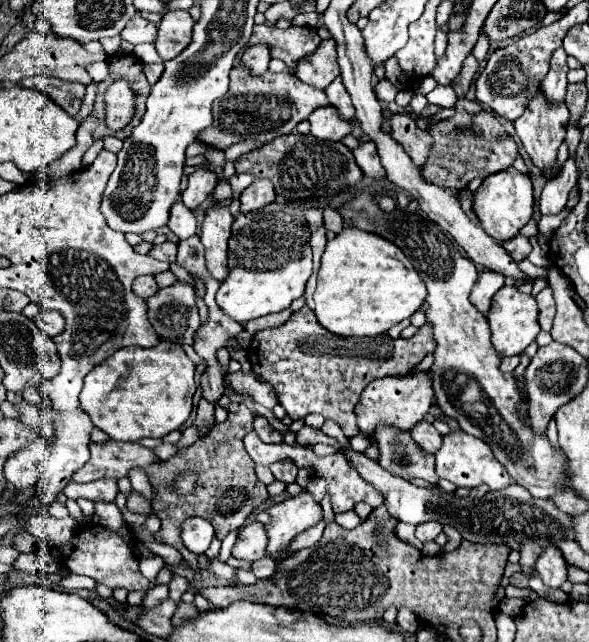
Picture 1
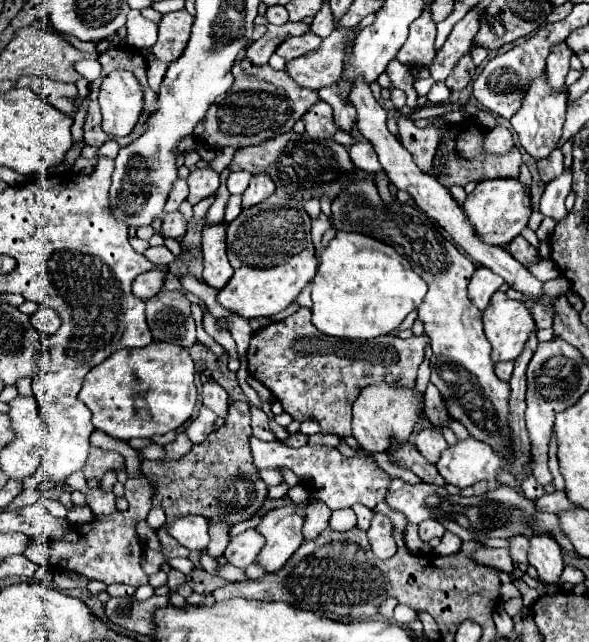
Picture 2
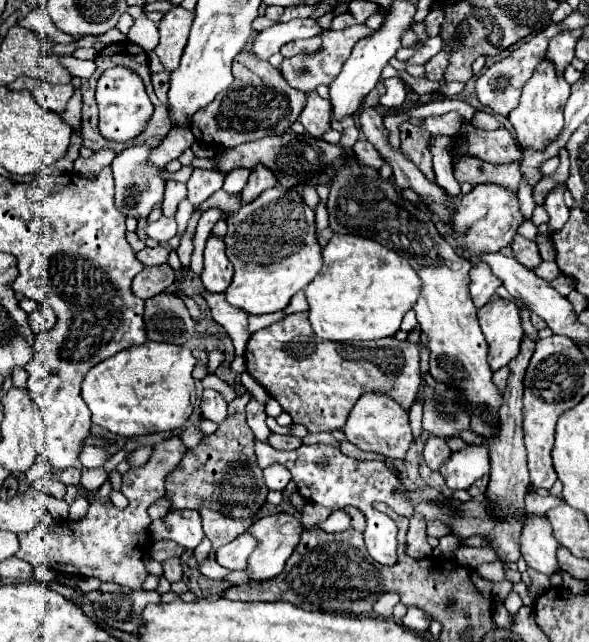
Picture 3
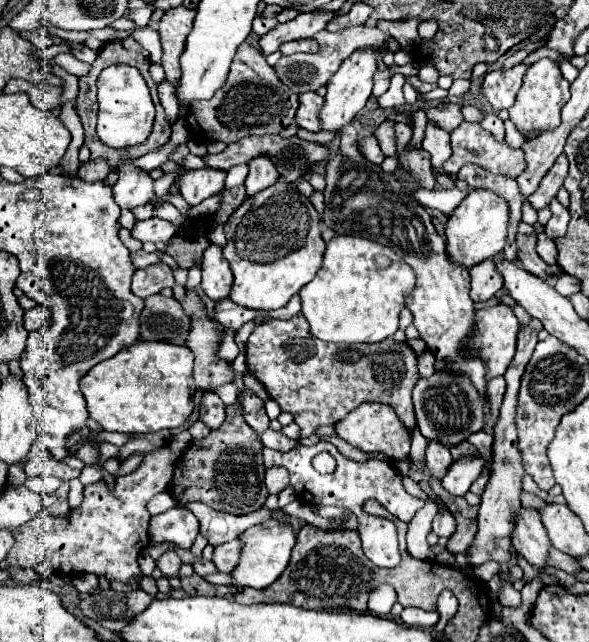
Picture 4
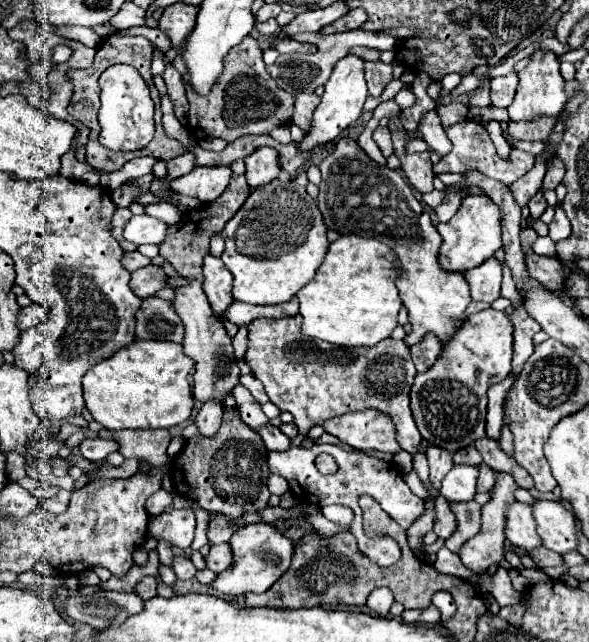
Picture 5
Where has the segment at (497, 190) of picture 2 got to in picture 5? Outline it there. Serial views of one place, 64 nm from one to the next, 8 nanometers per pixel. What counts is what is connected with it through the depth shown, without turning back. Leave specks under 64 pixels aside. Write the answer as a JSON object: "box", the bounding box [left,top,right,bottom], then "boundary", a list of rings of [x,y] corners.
{"box":[436,194,502,272],"boundary":[[[486,194],[466,196],[458,208],[458,212],[444,224],[436,226],[442,234],[440,248],[440,264],[452,272],[466,272],[470,268],[480,266],[484,260],[494,256],[498,248],[502,248],[502,226],[500,226],[500,206],[494,204]]]}

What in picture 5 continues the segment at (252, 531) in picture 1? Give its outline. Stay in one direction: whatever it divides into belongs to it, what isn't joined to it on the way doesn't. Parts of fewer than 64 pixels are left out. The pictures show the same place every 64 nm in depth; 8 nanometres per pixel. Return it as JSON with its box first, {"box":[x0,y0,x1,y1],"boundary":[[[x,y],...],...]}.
{"box":[206,544,232,574],"boundary":[[[218,544],[218,546],[212,546],[210,548],[210,554],[206,556],[206,564],[208,564],[208,570],[220,574],[224,570],[230,568],[232,564],[232,548],[230,544]]]}

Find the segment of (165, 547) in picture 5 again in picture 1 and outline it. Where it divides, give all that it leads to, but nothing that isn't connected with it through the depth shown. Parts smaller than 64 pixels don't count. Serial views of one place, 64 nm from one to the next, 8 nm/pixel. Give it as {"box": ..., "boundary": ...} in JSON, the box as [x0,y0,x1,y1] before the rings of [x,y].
{"box":[168,574,190,602],"boundary":[[[174,574],[172,582],[168,586],[170,586],[170,600],[174,600],[174,602],[180,602],[182,594],[190,588],[190,584],[182,576],[178,576],[178,574]]]}

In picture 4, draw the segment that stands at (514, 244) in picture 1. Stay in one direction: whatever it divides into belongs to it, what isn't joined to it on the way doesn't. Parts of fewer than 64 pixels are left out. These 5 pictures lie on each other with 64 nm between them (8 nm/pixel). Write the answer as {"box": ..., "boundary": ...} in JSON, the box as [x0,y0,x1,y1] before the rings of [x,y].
{"box":[516,236,562,278],"boundary":[[[516,236],[516,246],[518,246],[518,262],[524,270],[540,276],[540,278],[550,278],[550,276],[560,276],[562,270],[558,266],[548,266],[536,252],[536,236]]]}

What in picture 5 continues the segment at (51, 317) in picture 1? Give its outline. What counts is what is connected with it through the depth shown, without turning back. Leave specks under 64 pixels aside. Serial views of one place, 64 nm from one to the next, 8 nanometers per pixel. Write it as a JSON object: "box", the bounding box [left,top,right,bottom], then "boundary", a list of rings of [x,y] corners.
{"box":[18,302,46,330],"boundary":[[[32,302],[28,308],[20,310],[20,314],[18,314],[18,326],[22,330],[28,330],[28,328],[34,328],[36,324],[44,322],[44,318],[46,318],[46,310],[40,304]]]}

